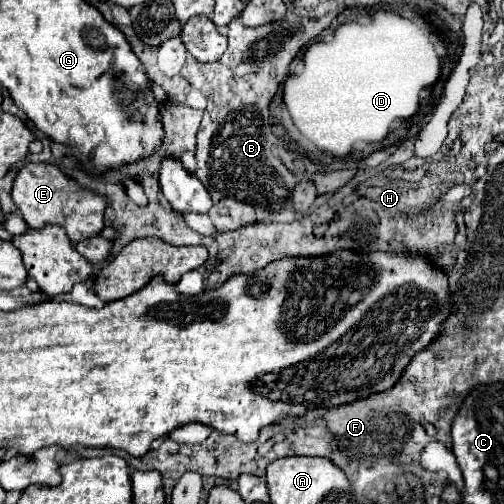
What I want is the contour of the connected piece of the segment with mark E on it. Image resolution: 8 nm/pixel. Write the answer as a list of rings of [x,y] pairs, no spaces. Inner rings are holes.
[[[25,164],[15,178],[11,196],[29,228],[37,230],[45,228],[47,224],[63,226],[73,244],[97,236],[105,228],[107,198],[85,190],[73,178],[63,174],[55,164]]]

